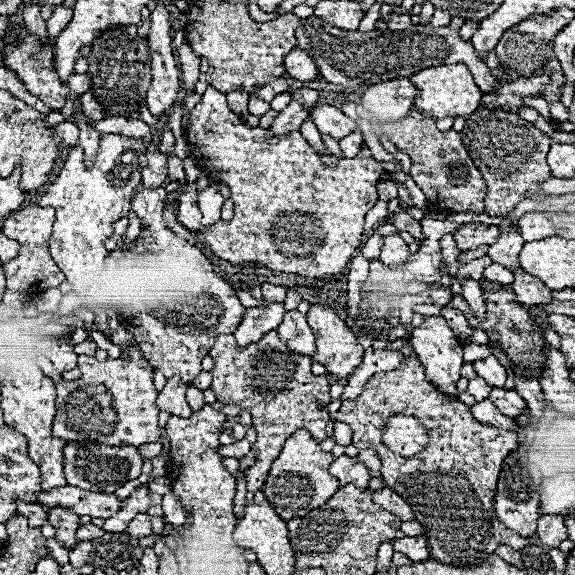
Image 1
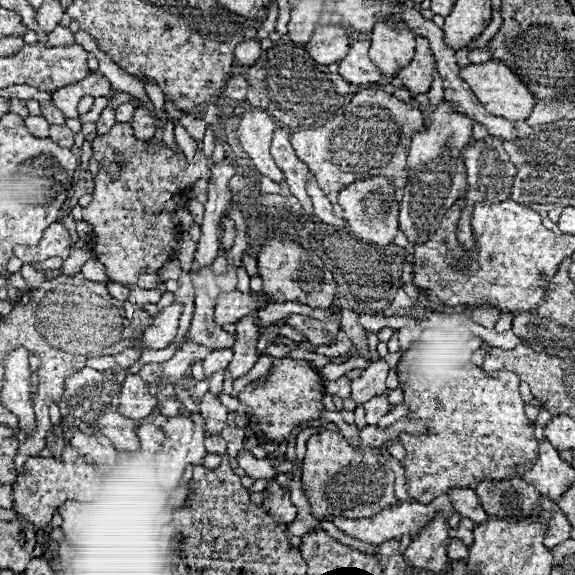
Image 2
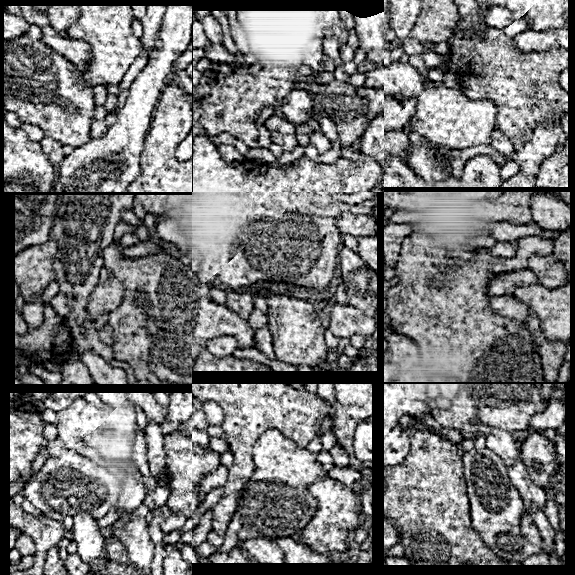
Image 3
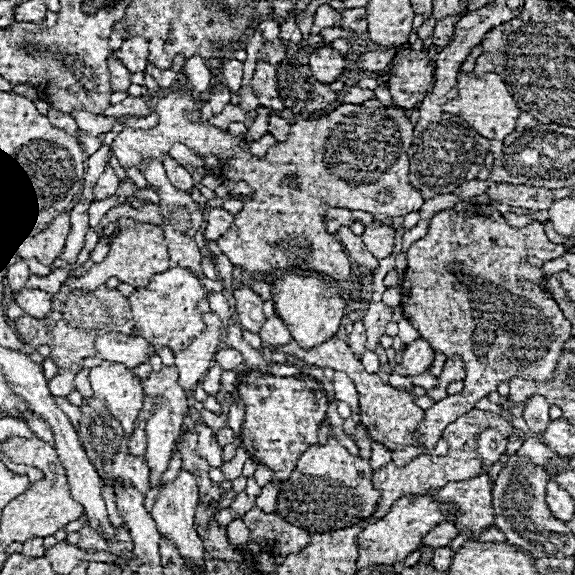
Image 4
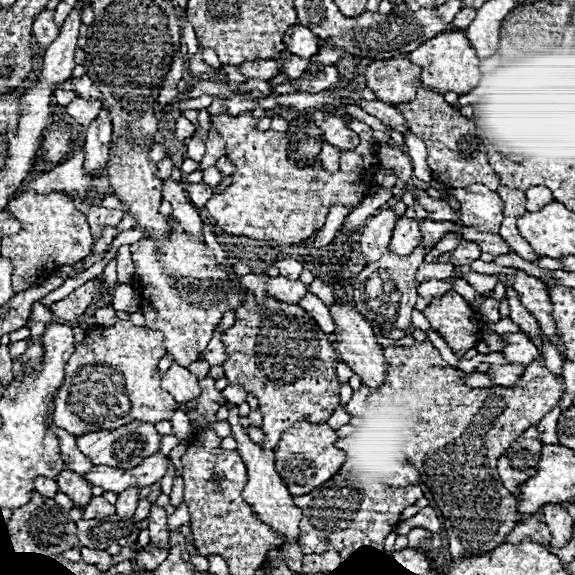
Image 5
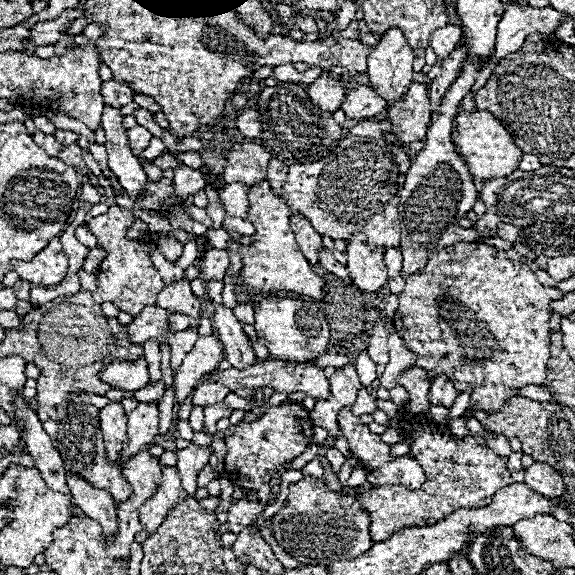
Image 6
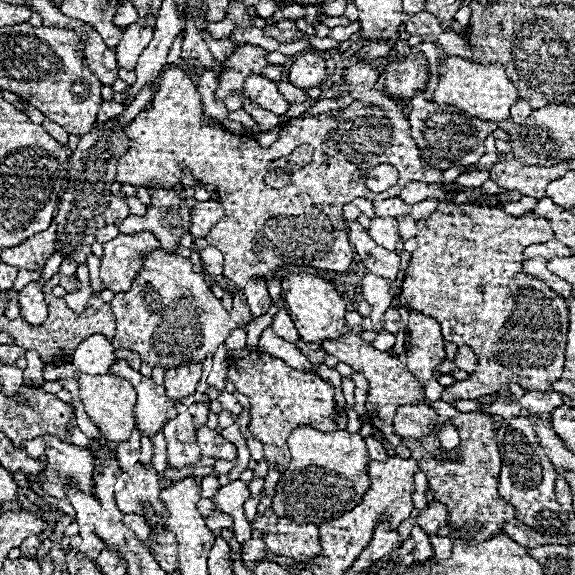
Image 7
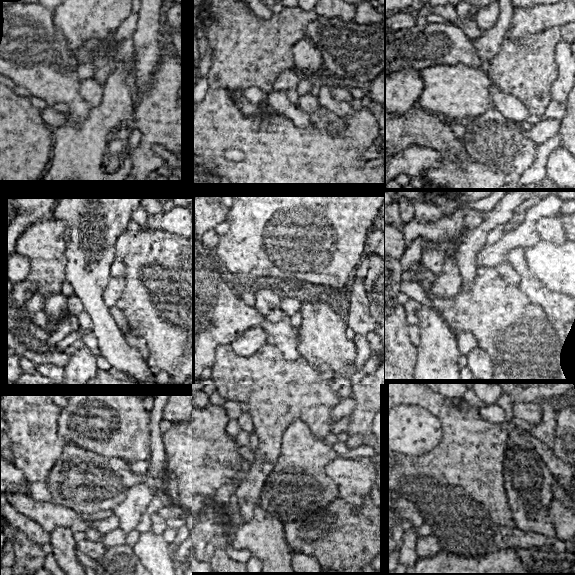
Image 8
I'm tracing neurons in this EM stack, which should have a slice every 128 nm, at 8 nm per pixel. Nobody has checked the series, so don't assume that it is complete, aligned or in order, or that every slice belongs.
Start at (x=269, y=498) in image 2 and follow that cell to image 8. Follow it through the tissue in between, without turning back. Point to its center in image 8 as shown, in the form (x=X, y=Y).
(x=306, y=567)

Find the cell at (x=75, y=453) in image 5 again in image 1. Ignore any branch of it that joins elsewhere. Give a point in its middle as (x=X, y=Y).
(x=29, y=398)

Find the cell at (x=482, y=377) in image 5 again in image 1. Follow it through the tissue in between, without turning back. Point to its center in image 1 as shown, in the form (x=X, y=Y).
(x=487, y=412)

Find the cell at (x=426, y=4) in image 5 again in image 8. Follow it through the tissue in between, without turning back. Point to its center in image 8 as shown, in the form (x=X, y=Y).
(x=404, y=20)

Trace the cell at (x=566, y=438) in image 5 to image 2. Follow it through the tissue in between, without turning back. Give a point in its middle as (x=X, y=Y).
(x=563, y=431)

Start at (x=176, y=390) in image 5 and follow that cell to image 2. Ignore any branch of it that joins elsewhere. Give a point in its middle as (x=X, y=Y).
(x=230, y=306)

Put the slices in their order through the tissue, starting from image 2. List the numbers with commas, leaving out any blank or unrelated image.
2, 6, 4, 7, 3, 8, 1, 5

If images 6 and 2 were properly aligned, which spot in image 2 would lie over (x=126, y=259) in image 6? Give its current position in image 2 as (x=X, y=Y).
(x=126, y=240)

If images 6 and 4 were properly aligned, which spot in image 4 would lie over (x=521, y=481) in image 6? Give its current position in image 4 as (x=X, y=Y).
(x=536, y=443)

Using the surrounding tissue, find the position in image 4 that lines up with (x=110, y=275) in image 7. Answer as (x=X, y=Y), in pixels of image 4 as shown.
(x=120, y=269)

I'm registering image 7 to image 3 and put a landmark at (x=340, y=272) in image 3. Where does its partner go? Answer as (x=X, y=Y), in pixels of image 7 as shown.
(x=361, y=256)

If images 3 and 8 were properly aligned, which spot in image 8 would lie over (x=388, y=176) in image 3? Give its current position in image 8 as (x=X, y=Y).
(x=402, y=153)

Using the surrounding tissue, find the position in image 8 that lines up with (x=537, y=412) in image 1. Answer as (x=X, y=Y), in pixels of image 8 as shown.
(x=542, y=410)

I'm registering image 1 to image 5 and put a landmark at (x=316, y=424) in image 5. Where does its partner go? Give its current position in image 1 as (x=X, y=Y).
(x=306, y=446)

